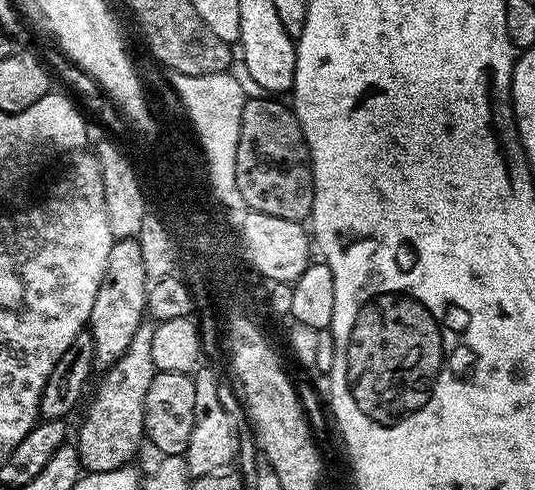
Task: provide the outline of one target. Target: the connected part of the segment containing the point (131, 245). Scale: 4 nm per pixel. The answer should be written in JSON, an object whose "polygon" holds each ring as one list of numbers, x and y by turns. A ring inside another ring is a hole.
{"polygon":[[138,239,115,240,112,252,108,252,108,268,104,268,104,280,100,280,100,292,96,292,96,304,92,304,92,316,88,323,88,333,94,341,94,360,99,367,108,368,120,360,120,356,124,356,124,348,132,342,132,336,136,336,136,328,143,326,147,317,147,289,148,279]]}

